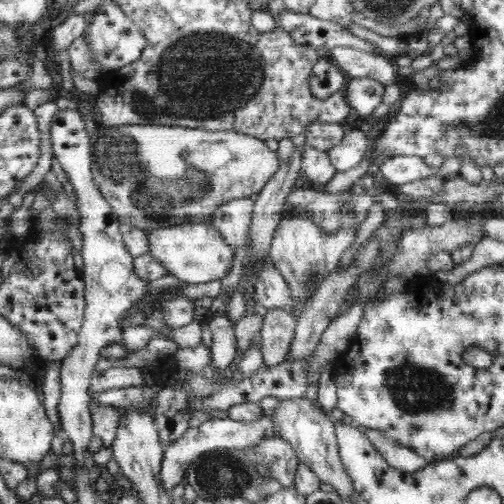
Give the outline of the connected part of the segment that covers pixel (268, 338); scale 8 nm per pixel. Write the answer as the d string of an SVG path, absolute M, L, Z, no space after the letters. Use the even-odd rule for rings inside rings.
M268 310L260 330L263 362L268 366L284 363L295 334L297 317L287 310Z

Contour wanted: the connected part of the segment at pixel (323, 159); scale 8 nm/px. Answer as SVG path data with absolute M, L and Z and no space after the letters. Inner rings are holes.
M308 144L303 146L301 159L301 170L314 182L315 186L324 186L337 172L327 152L320 151Z

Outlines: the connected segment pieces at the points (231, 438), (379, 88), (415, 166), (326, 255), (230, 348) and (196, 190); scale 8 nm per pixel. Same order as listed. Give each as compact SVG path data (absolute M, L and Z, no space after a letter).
M264 411L262 416L258 417L258 420L254 420L254 422L236 422L231 420L230 417L226 418L226 420L224 418L213 417L208 422L200 424L197 428L190 428L182 438L178 438L174 444L170 444L165 449L160 472L164 489L171 493L176 485L179 485L181 482L186 483L185 476L188 468L203 452L219 449L240 451L247 447L254 448L262 440L273 438L275 436L274 431L276 430L277 424L275 424L275 418L270 411Z
M370 77L348 78L345 99L358 117L368 117L382 103L384 85Z
M416 155L389 157L377 167L380 176L396 187L406 182L433 176L439 169L438 166L428 166L422 157Z
M288 206L287 211L292 212L292 216L287 218L285 213L278 223L273 234L272 245L268 250L268 257L286 279L290 293L292 293L292 299L296 301L298 312L301 312L313 295L311 288L315 285L315 280L324 280L336 269L340 264L342 254L354 244L356 228L344 227L332 235L328 235L315 224L309 215L300 212L298 208Z
M221 312L212 316L207 322L213 337L211 346L212 366L214 368L226 368L236 358L236 337L234 325L230 318Z
M101 125L91 138L91 153L94 182L119 222L146 232L161 226L188 222L208 223L214 209L224 202L259 193L280 166L274 145L259 138L232 131L208 131L182 126Z

